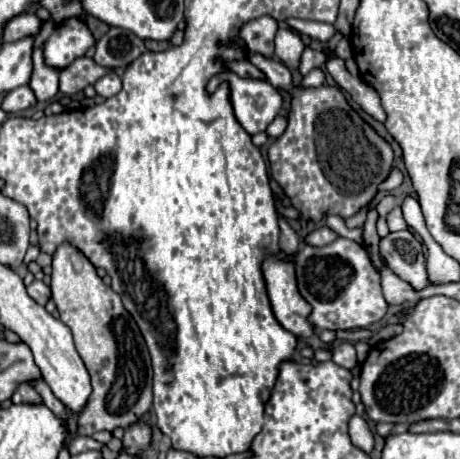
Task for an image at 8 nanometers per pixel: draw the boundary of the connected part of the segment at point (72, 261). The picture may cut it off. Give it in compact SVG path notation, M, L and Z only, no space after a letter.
M63 242L53 252L51 298L57 304L59 318L73 332L75 348L91 376L93 392L79 414L79 436L91 436L99 430L127 428L151 410L151 358L145 340L115 294L97 276L95 266L69 242Z

